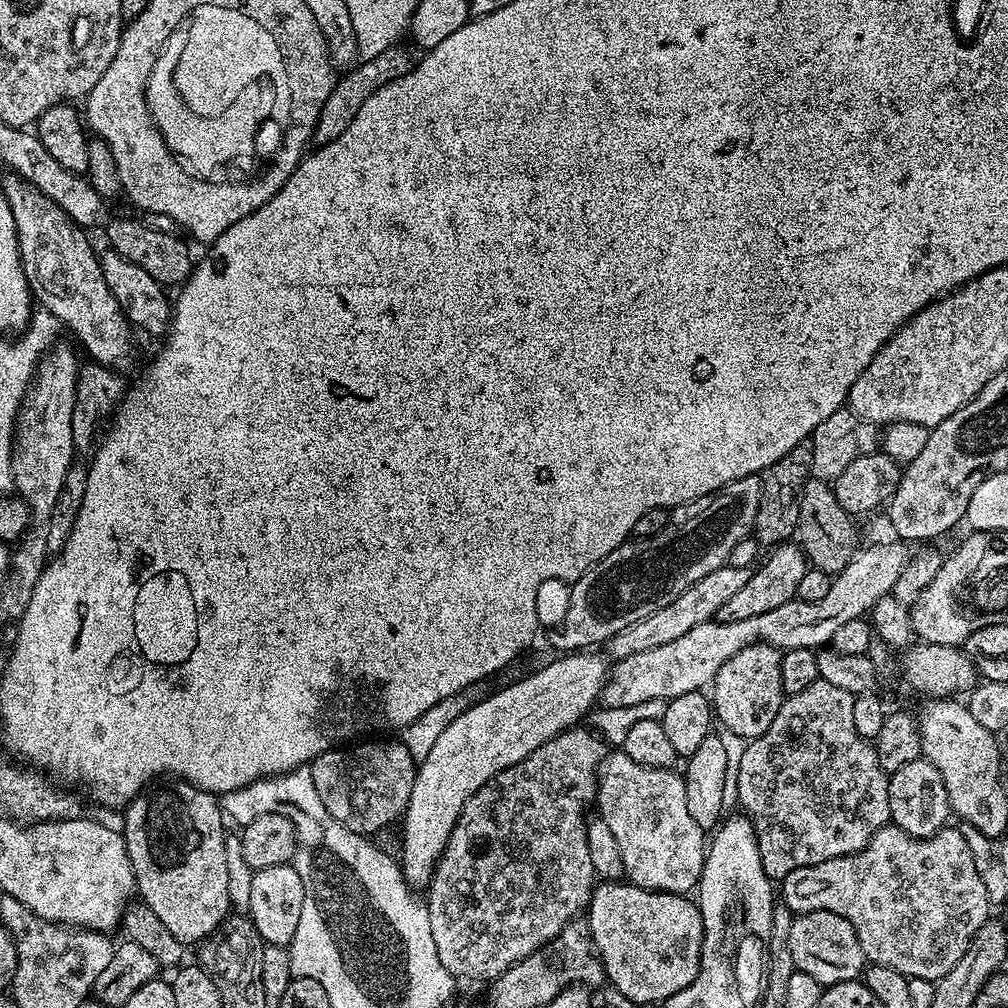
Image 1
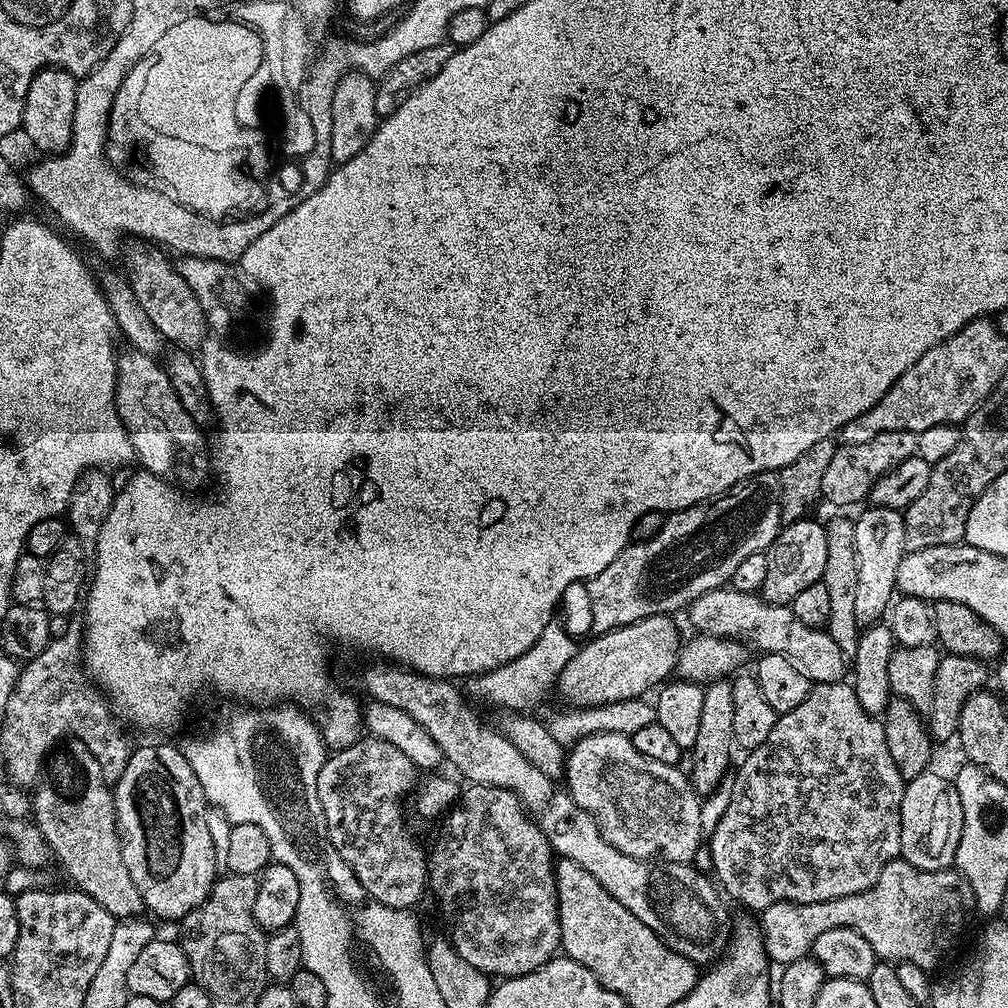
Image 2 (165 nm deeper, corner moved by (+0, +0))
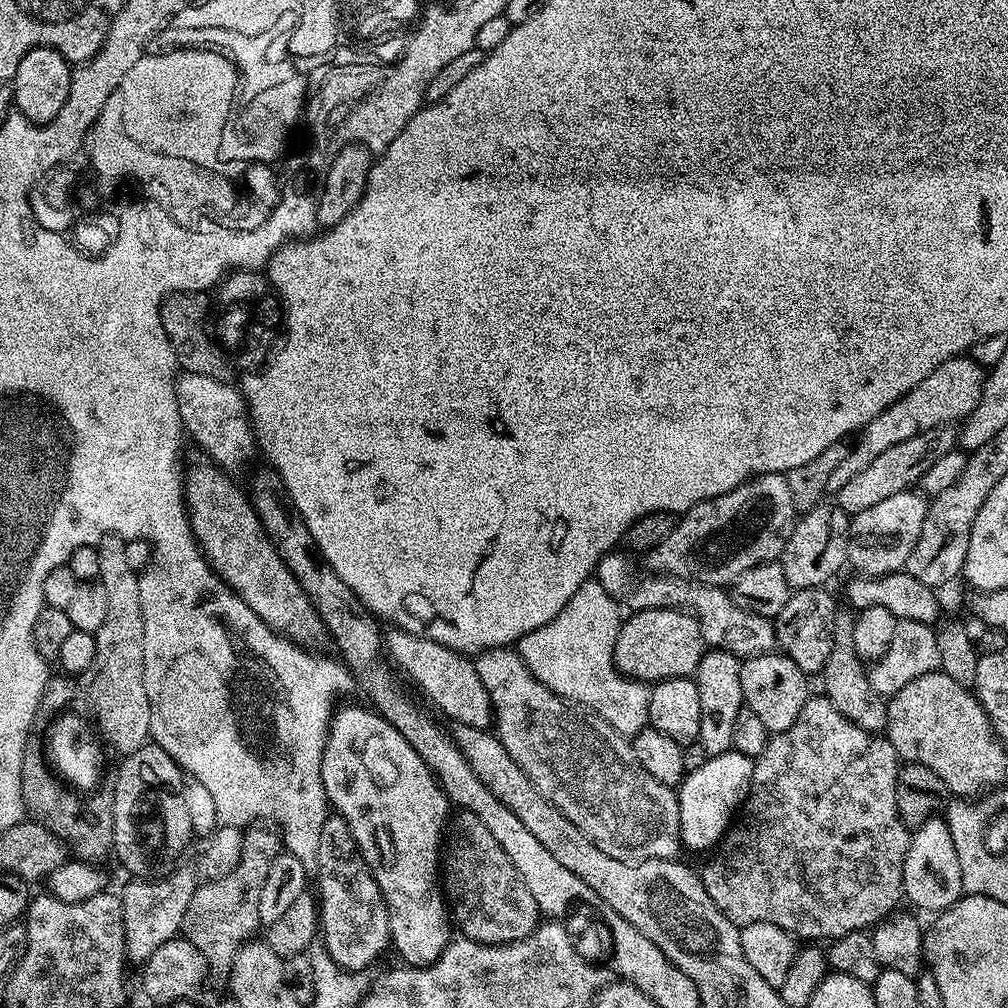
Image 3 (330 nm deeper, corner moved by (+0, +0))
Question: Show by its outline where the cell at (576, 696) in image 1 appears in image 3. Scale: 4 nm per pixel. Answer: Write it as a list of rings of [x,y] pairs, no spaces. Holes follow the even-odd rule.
[[[645,608],[631,613],[632,616],[623,621],[618,634],[618,642],[614,646],[614,662],[616,668],[624,676],[634,680],[655,682],[669,680],[675,676],[691,677],[696,671],[698,662],[703,658],[706,645],[702,638],[702,630],[690,612],[682,612],[679,608]]]

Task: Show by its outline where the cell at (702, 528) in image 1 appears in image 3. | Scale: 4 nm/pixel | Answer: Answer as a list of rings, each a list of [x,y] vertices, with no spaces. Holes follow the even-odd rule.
[[[767,472],[764,476],[739,484],[721,496],[698,502],[677,519],[674,530],[654,550],[646,553],[646,560],[653,573],[665,576],[677,576],[703,584],[731,586],[738,577],[746,574],[750,566],[758,566],[763,560],[779,560],[786,542],[792,533],[792,526],[798,519],[794,502],[790,498],[790,486],[787,475],[779,472]]]

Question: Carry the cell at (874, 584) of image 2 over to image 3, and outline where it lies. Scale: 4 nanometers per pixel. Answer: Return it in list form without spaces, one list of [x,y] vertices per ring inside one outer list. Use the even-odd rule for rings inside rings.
[[[909,490],[885,498],[870,506],[870,510],[855,513],[848,526],[848,564],[866,576],[885,576],[901,571],[922,534],[928,505],[929,501],[919,491]]]

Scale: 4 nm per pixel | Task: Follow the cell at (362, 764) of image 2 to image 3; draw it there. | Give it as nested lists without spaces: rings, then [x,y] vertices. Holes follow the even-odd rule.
[[[330,814],[322,826],[322,838],[318,838],[318,854],[314,865],[314,884],[317,884],[318,907],[320,909],[320,932],[324,949],[334,958],[340,968],[348,972],[363,972],[371,969],[371,964],[390,948],[390,918],[382,890],[372,876],[368,864],[362,858],[352,837],[350,826],[346,826],[339,814]]]

